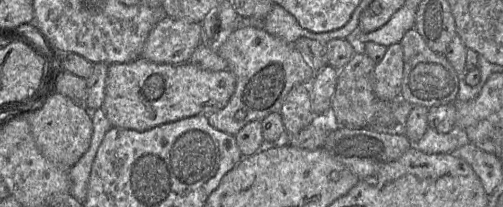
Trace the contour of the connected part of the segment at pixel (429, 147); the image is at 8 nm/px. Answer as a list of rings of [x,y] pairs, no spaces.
[[[454,126],[448,133],[438,133],[428,128],[423,137],[413,143],[414,147],[427,154],[453,153],[470,143],[464,129]]]

